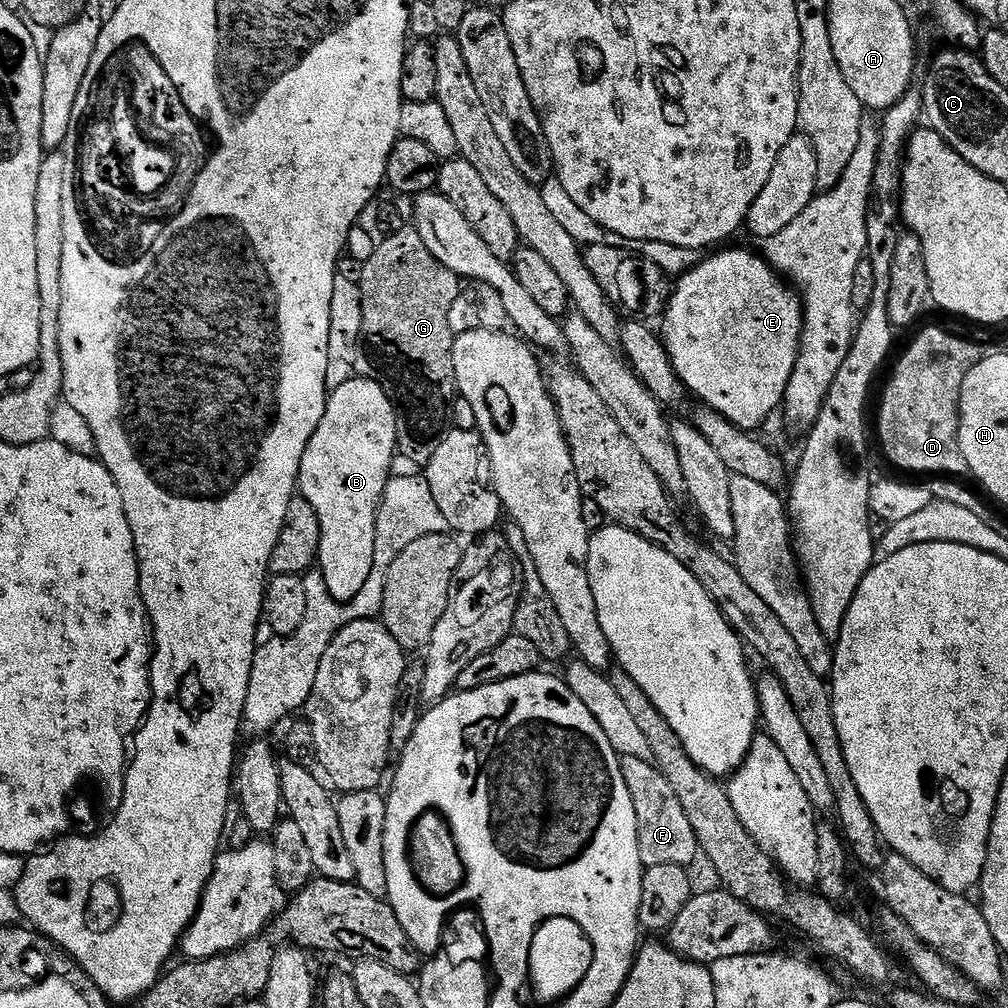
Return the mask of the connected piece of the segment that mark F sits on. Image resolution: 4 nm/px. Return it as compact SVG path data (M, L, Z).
M627 757L622 763L622 778L630 790L634 802L634 814L638 818L638 854L645 862L684 862L688 852L692 856L701 855L700 844L696 841L694 826L678 802L678 794L666 782L666 778L652 760L639 760L638 757Z

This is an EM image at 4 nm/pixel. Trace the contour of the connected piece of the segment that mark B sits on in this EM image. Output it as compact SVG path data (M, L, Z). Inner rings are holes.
M359 374L353 375L352 378L344 382L342 386L338 386L330 392L328 405L322 414L322 422L318 422L318 430L314 430L314 438L310 438L310 442L306 446L306 454L302 454L298 492L299 495L314 508L314 514L318 516L318 522L321 526L318 570L326 582L328 593L331 594L331 596L335 596L336 601L339 602L339 604L345 604L354 598L358 598L358 593L362 591L362 586L366 586L366 581L370 579L370 570L374 570L374 550L376 549L376 515L380 509L380 499L383 498L388 481L392 476L392 459L395 458L398 453L396 446L396 435L398 434L398 426L396 425L397 415L397 405L393 403L391 396L388 395L388 392L382 385L379 384L378 381L369 380Z

